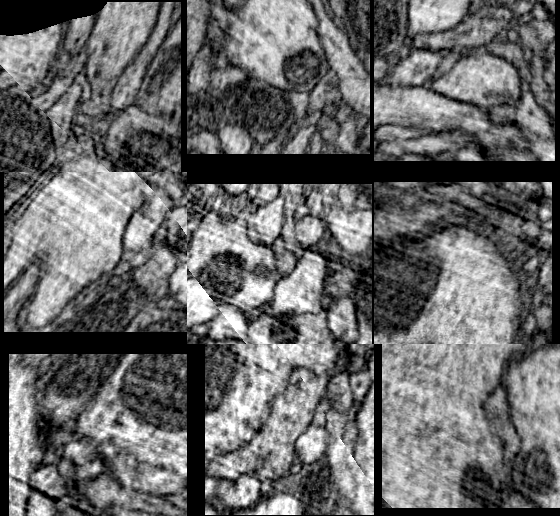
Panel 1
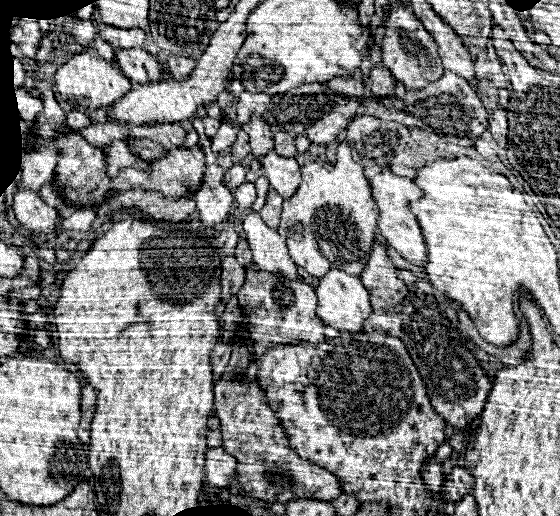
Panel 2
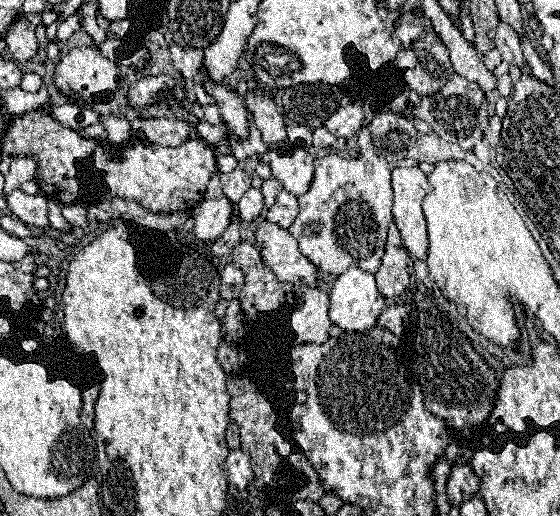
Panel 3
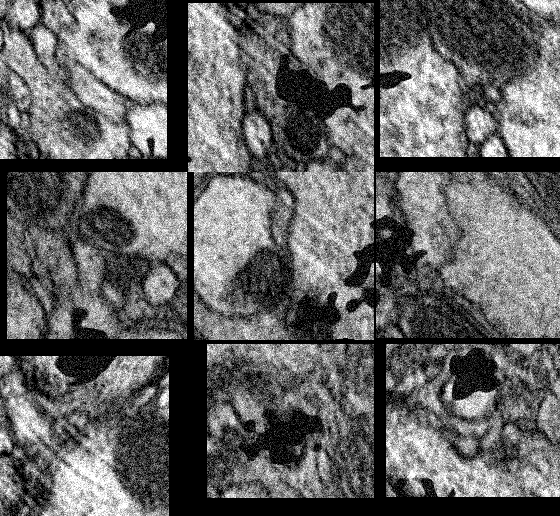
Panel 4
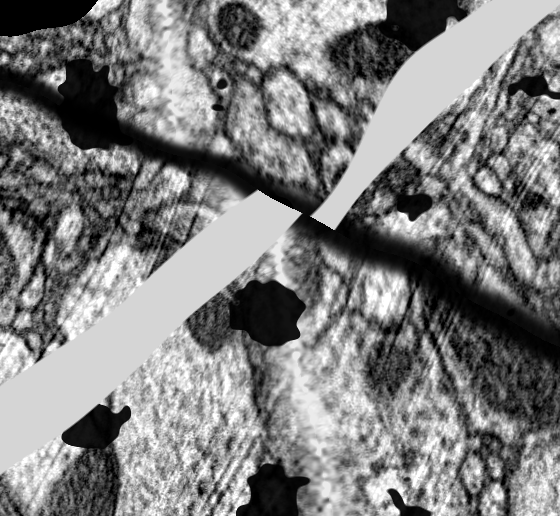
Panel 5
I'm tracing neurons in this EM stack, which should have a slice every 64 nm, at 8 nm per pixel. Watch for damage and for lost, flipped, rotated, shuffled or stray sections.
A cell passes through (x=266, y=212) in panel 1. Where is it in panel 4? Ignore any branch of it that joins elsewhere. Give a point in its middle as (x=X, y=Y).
(x=94, y=322)

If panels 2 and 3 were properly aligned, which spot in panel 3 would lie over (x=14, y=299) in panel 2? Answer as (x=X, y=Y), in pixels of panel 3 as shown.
(x=15, y=279)

